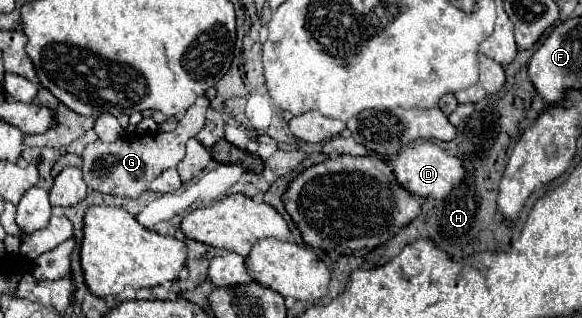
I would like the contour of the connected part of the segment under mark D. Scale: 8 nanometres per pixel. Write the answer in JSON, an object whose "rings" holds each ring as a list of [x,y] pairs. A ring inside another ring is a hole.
{"rings":[[[432,142],[406,144],[402,148],[402,152],[392,160],[392,170],[394,170],[394,176],[398,178],[398,182],[406,190],[410,190],[410,194],[422,196],[422,198],[444,198],[466,176],[462,162]]]}

